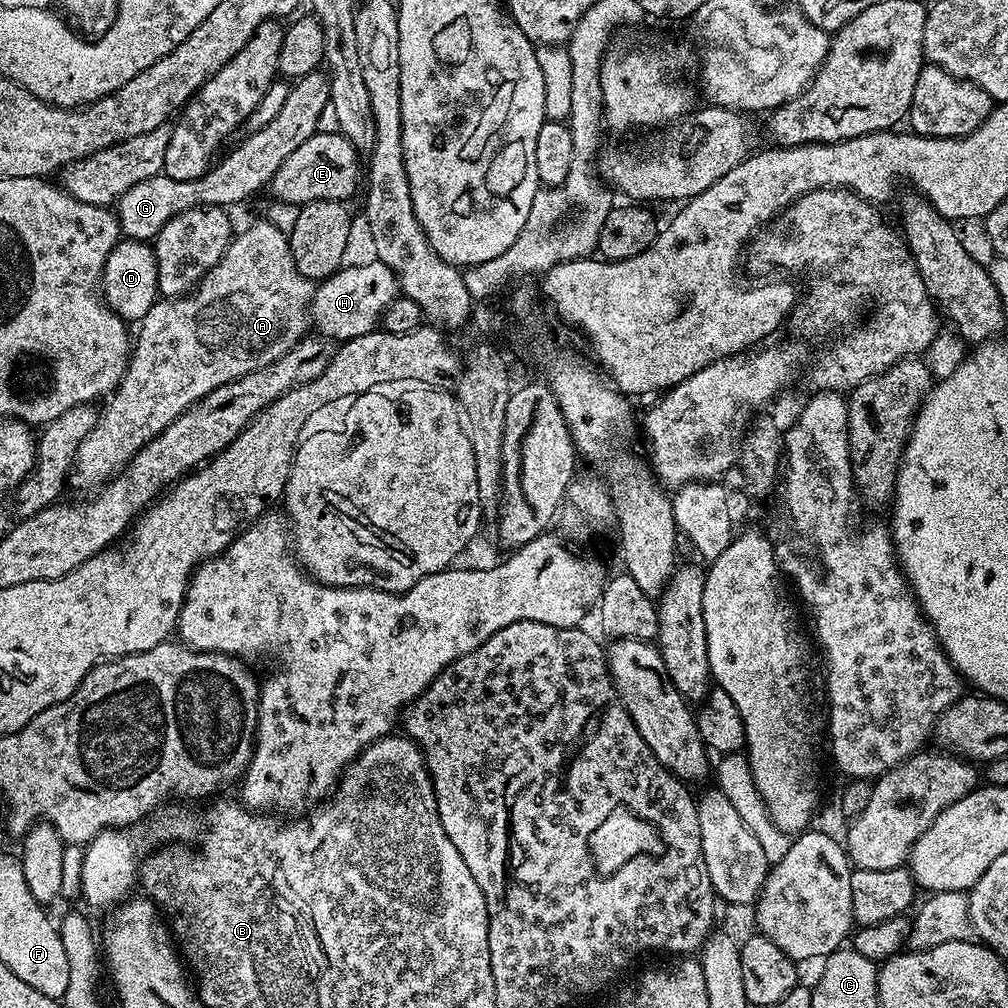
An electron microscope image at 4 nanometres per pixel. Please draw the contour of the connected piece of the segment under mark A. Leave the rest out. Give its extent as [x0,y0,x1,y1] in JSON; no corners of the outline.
[70,218,314,489]

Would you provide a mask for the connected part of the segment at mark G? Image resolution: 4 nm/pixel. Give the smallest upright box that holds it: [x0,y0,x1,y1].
[114,70,330,242]

